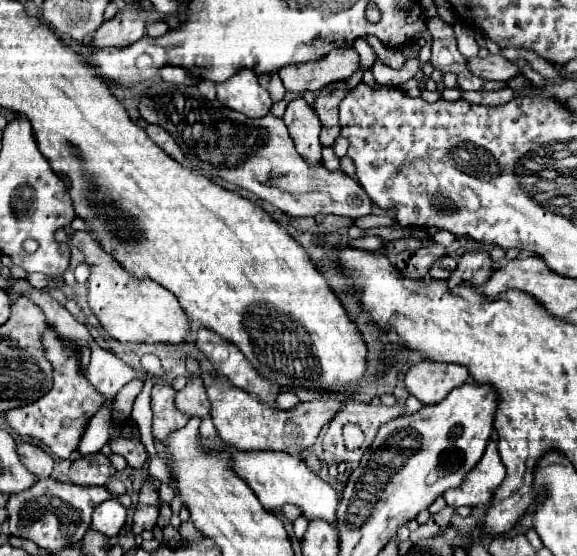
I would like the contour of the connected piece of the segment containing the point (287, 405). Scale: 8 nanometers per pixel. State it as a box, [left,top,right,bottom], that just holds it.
[278,391,298,411]

